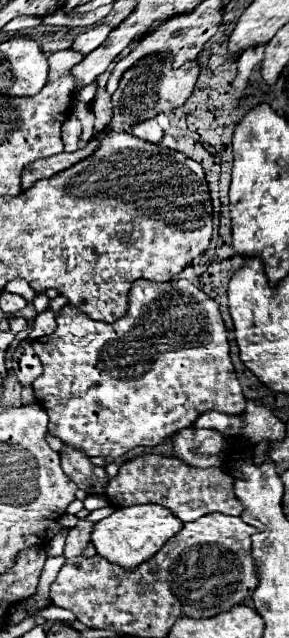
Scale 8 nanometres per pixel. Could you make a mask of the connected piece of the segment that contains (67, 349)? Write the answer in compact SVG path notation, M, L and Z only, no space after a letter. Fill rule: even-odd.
M136 280L136 284L132 286L132 292L130 292L128 314L122 316L120 320L116 320L116 324L94 322L92 318L88 318L84 312L80 312L78 308L74 308L70 304L66 304L56 314L56 320L58 320L58 328L50 336L42 336L42 338L32 340L32 348L36 350L36 354L38 354L38 358L42 360L42 366L44 366L44 374L34 380L32 388L34 388L36 398L40 398L40 404L48 412L48 418L50 418L48 430L50 430L50 434L58 436L64 444L74 446L74 448L64 446L60 450L60 462L62 462L64 474L72 482L76 482L76 486L82 488L86 494L104 494L104 486L108 484L106 470L94 466L88 456L118 458L118 456L126 454L128 450L132 450L136 446L158 446L158 444L162 444L166 438L174 436L176 432L180 432L184 428L190 428L196 422L196 418L204 412L218 410L218 412L224 412L224 414L242 414L246 410L246 400L244 400L244 394L242 394L242 386L236 378L236 372L234 372L234 366L232 366L232 360L230 360L230 344L228 344L226 326L224 326L224 320L222 320L222 314L220 314L220 306L188 280L172 280L172 282L160 282L160 284L152 284L148 280Z

